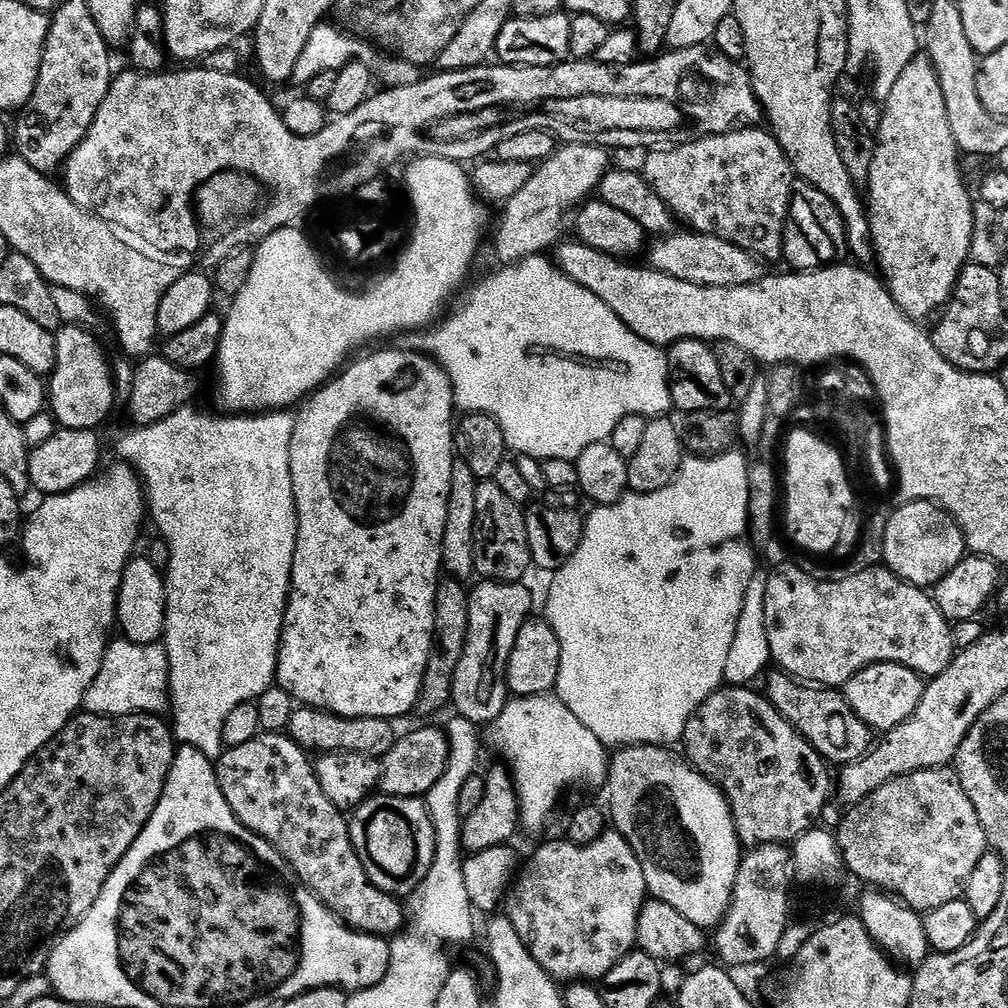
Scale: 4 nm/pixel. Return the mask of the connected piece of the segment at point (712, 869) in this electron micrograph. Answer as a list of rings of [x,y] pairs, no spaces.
[[[632,742],[621,748],[624,748],[621,752],[611,753],[608,762],[607,807],[615,831],[624,835],[638,862],[642,862],[649,897],[666,902],[666,906],[674,906],[678,914],[690,918],[690,922],[702,929],[715,929],[732,905],[735,875],[742,857],[742,845],[728,799],[691,764],[683,759],[672,760],[668,753],[671,751],[659,743]]]

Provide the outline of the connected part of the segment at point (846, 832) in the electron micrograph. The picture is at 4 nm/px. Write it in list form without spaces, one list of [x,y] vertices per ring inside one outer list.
[[[951,767],[927,768],[909,776],[899,776],[886,786],[878,786],[874,794],[851,805],[840,817],[840,827],[835,829],[836,846],[844,859],[844,867],[853,872],[864,886],[895,894],[909,908],[927,914],[946,902],[961,899],[964,888],[970,882],[970,874],[978,861],[989,851],[988,839],[978,822],[978,810],[966,798],[960,779]]]

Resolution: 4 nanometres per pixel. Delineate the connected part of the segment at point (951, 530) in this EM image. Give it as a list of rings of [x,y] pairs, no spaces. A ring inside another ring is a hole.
[[[929,500],[901,504],[895,510],[896,513],[888,516],[883,563],[899,580],[915,588],[931,589],[964,559],[966,545],[962,530],[956,525],[955,518]]]

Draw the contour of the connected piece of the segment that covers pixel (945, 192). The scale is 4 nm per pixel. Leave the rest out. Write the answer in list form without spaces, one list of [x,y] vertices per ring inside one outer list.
[[[916,55],[910,66],[902,70],[894,90],[890,90],[890,98],[882,101],[881,108],[884,109],[880,112],[880,125],[874,128],[875,148],[866,191],[875,263],[880,264],[879,275],[894,302],[911,320],[924,322],[948,303],[961,270],[969,263],[978,235],[976,212],[960,173],[962,156],[954,142],[954,130],[950,130],[950,118],[946,118],[946,98],[942,98],[942,86],[928,55]]]

